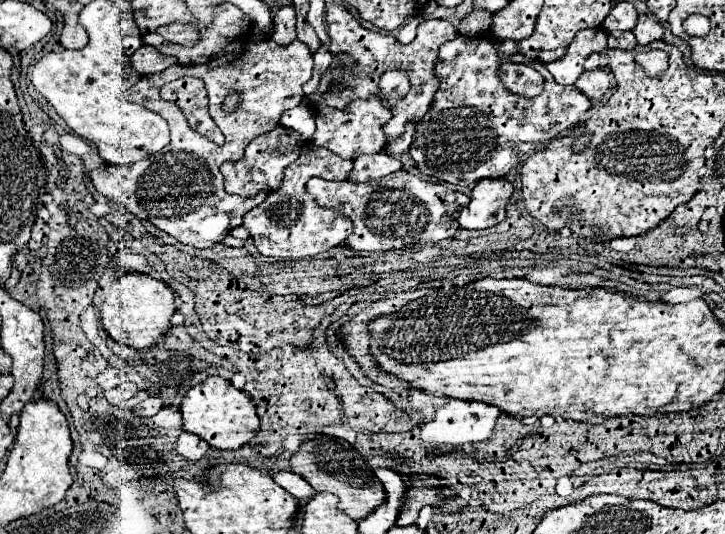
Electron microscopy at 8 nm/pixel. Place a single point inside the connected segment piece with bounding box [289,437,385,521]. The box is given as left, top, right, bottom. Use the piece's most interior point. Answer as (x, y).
(333, 465)

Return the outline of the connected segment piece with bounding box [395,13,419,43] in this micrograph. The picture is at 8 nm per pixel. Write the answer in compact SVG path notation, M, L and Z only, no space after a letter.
M413 13L413 17L407 19L407 23L395 33L397 41L401 43L411 43L415 39L415 29L417 29L417 23L419 23L419 13Z

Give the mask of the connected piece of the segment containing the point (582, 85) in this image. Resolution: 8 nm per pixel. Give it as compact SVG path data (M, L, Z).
M593 69L593 71L585 71L577 81L575 87L585 93L589 99L601 97L607 89L609 89L609 75L603 69Z

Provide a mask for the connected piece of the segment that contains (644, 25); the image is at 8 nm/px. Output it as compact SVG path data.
M639 15L635 26L635 37L639 45L647 45L655 39L663 39L663 25L653 19L647 19L647 15Z

